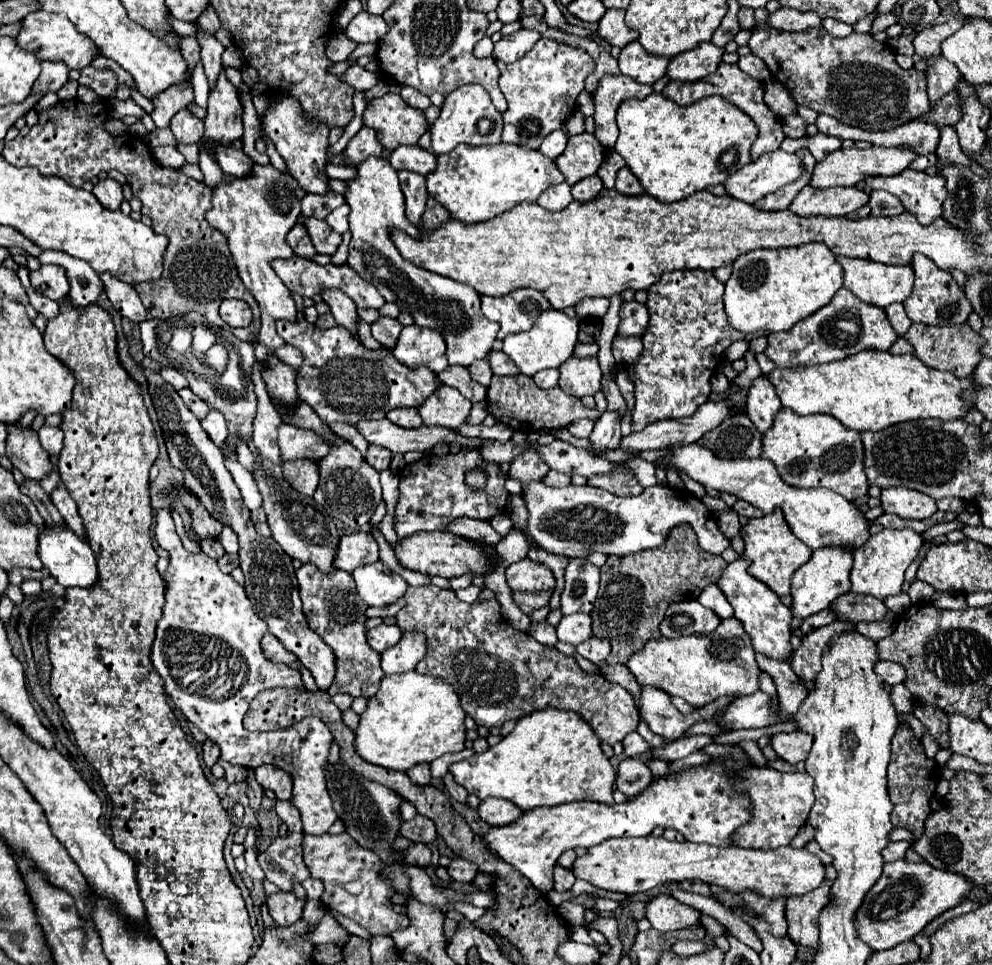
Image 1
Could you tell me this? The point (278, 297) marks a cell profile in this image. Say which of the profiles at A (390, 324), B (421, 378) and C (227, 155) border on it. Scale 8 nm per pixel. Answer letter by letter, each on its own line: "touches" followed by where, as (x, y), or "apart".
A: apart
B: touches (276, 330)
C: touches (240, 176)

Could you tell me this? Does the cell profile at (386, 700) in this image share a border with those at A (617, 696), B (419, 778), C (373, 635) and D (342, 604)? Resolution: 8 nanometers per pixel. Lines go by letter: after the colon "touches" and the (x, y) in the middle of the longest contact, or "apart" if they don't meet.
A: touches (448, 683)
B: touches (416, 764)
C: apart
D: touches (377, 689)

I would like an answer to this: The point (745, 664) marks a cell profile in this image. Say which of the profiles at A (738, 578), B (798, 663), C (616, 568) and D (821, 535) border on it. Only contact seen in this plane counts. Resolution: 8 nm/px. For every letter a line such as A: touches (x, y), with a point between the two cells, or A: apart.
A: touches (746, 633)
B: apart
C: touches (642, 647)
D: apart

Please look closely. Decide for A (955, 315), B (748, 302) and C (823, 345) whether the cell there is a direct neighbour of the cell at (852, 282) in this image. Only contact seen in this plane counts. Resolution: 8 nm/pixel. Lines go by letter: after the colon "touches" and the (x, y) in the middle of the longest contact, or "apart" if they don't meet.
A: touches (913, 282)
B: touches (842, 269)
C: touches (862, 300)

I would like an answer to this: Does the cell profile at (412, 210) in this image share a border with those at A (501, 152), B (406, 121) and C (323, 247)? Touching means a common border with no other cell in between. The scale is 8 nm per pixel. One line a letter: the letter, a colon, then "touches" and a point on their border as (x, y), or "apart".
A: touches (426, 186)
B: apart
C: apart

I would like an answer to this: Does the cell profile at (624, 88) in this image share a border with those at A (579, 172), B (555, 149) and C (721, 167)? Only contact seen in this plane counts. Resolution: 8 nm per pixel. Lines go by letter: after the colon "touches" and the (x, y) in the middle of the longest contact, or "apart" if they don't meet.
A: touches (600, 142)
B: apart
C: touches (618, 108)

